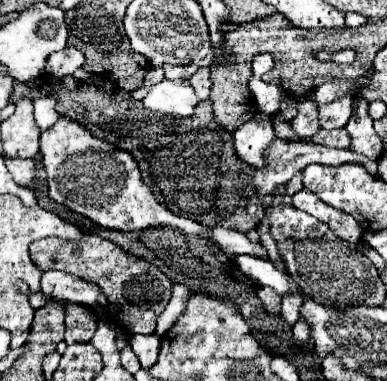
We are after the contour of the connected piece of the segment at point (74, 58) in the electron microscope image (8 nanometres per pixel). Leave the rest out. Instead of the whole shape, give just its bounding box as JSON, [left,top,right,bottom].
[46,48,84,78]

